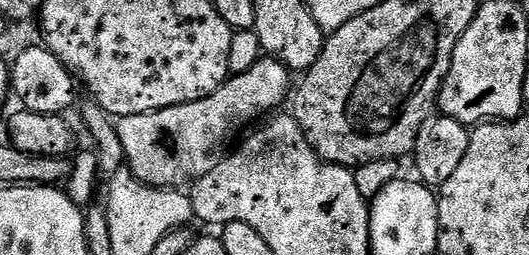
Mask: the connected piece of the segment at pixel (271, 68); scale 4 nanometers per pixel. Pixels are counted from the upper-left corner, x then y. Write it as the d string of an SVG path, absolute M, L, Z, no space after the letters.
M263 56L247 72L226 78L215 93L203 100L116 119L129 174L146 186L160 188L181 188L184 182L192 184L207 176L230 149L228 138L232 134L239 133L248 122L264 119L290 97L289 77L290 71L281 62Z

